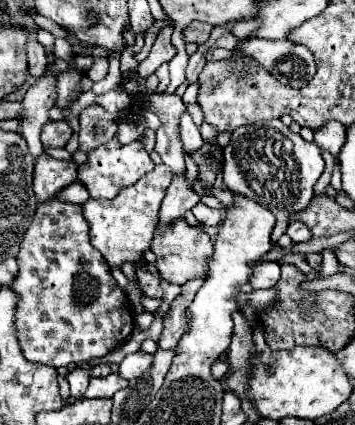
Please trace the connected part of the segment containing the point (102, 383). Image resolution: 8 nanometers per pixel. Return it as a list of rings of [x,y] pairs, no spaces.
[[[112,372],[106,378],[90,378],[90,386],[84,392],[86,398],[112,398],[118,390],[126,388],[128,380],[124,380],[118,372]]]

